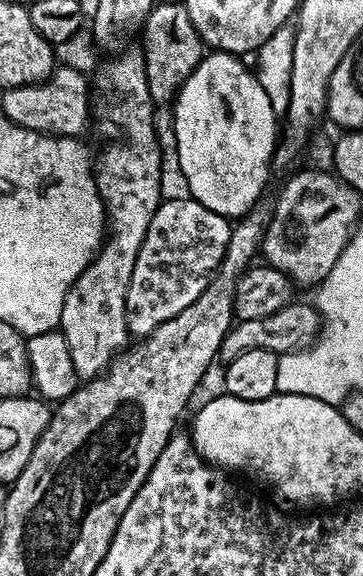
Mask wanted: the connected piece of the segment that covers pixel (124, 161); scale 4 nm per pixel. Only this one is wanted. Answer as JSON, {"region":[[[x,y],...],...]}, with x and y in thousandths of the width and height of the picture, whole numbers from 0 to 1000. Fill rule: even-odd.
{"region":[[[358,80],[344,87],[306,95],[303,104],[281,120],[270,125],[270,134],[256,134],[253,153],[264,165],[253,174],[253,194],[262,203],[270,201],[292,215],[306,215],[309,220],[325,227],[328,243],[314,243],[281,266],[267,266],[264,276],[256,280],[253,290],[259,293],[259,314],[270,325],[270,335],[275,344],[287,351],[292,359],[292,406],[281,418],[281,427],[270,434],[270,443],[262,444],[253,457],[209,483],[209,490],[187,503],[187,510],[176,517],[176,531],[171,533],[171,559],[165,564],[165,575],[171,585],[187,594],[187,615],[198,615],[198,635],[209,642],[218,661],[234,663],[240,660],[259,658],[262,653],[275,653],[289,648],[292,637],[306,632],[317,618],[350,602],[353,592],[361,589],[358,575],[347,571],[347,519],[353,517],[353,490],[364,490],[364,469],[375,464],[375,441],[386,441],[386,427],[397,420],[397,406],[408,406],[408,392],[419,385],[419,378],[430,372],[438,354],[452,345],[452,335],[446,335],[446,257],[435,252],[435,229],[424,224],[424,193],[430,193],[430,182],[421,174],[413,172],[413,158],[408,156],[408,142],[402,141],[402,116],[397,115],[397,101],[388,89],[377,82]]]}

